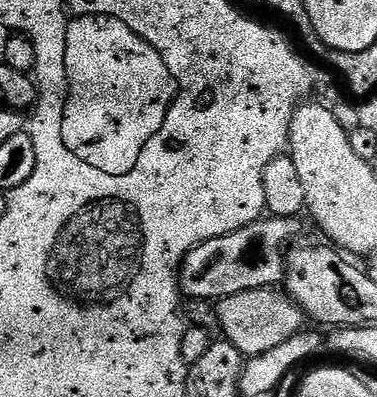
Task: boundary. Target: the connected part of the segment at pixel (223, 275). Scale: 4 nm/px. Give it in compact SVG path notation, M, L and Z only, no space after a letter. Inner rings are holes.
M261 217L237 231L214 237L198 245L180 264L180 290L192 299L219 301L234 297L234 293L272 289L283 280L286 252L292 238L300 231L299 218ZM289 242L289 243L288 243Z

